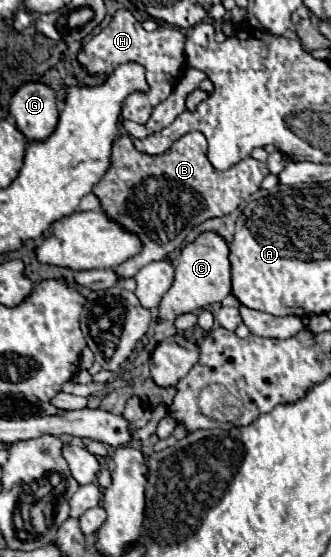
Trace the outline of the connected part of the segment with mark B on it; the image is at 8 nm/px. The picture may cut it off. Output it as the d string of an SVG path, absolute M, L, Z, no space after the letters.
M200 132L184 134L180 140L176 140L176 144L172 144L172 148L168 148L168 152L164 152L160 156L150 156L150 154L136 152L136 148L132 144L132 138L130 136L120 136L114 142L114 148L112 148L112 166L102 176L102 180L94 186L94 194L102 200L104 214L110 220L120 222L126 230L138 234L144 248L142 248L140 254L136 254L134 258L120 264L116 268L116 272L122 278L130 278L142 266L146 266L150 260L168 258L168 254L172 250L182 246L182 242L186 240L186 236L190 234L190 230L194 226L202 224L208 218L216 218L216 216L224 216L224 214L234 212L250 194L254 194L260 188L264 176L268 176L268 174L270 174L270 170L268 170L266 162L258 162L250 156L240 160L238 164L234 164L232 168L228 168L224 172L212 168L212 164L208 162L208 144L206 144L206 138Z

